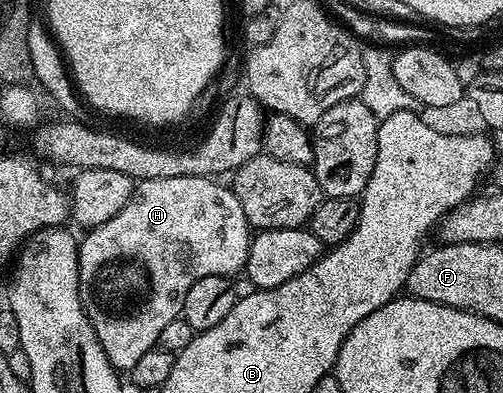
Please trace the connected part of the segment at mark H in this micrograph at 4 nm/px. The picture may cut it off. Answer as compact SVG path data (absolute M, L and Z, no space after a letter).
M210 177L140 181L129 203L113 219L90 230L87 238L79 241L81 303L109 363L117 371L137 367L137 359L158 346L161 331L182 314L185 295L189 295L189 287L197 279L205 279L205 275L234 278L244 272L253 230L247 224L245 211L241 211L234 188L226 189L219 183Z

